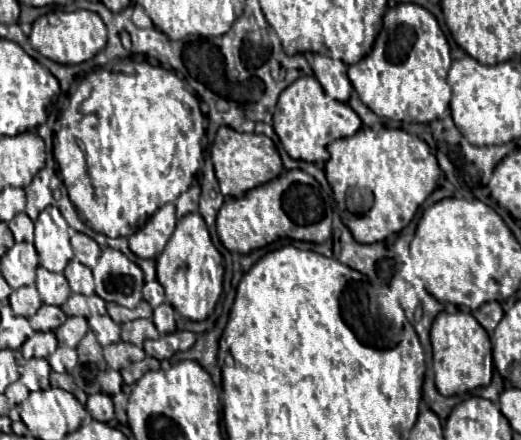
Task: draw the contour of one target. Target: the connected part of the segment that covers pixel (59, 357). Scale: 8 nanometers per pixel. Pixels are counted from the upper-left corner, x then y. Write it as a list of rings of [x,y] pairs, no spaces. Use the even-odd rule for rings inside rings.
[[[57,347],[57,351],[47,361],[49,361],[51,369],[57,373],[73,371],[73,367],[77,365],[77,353],[75,353],[75,349],[69,349],[69,347]]]

